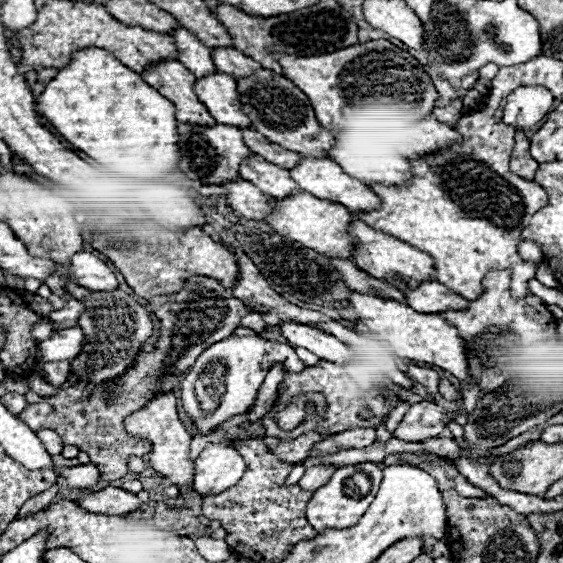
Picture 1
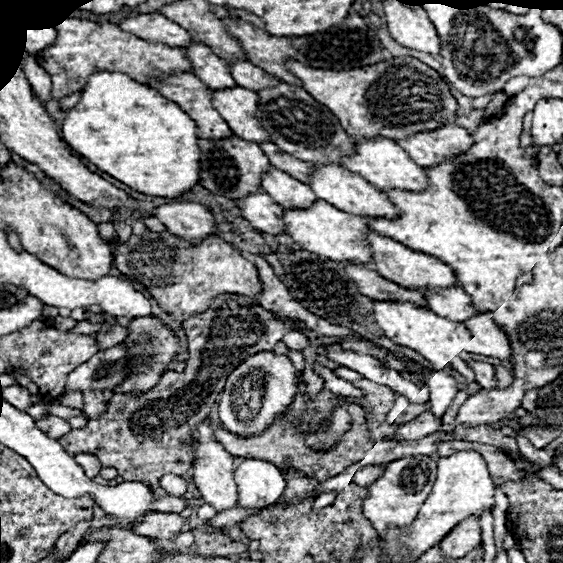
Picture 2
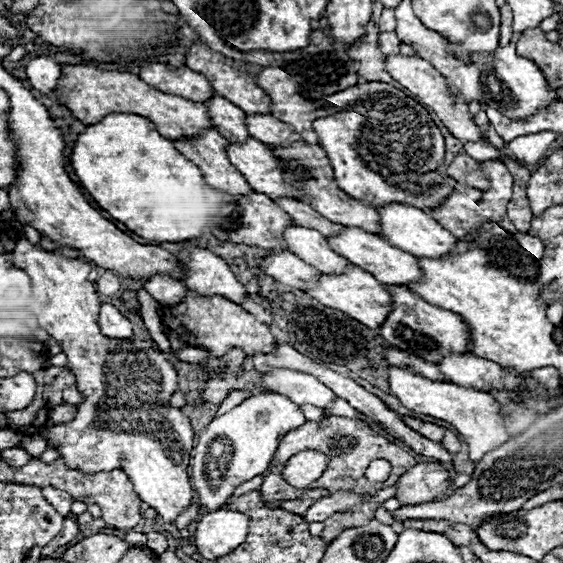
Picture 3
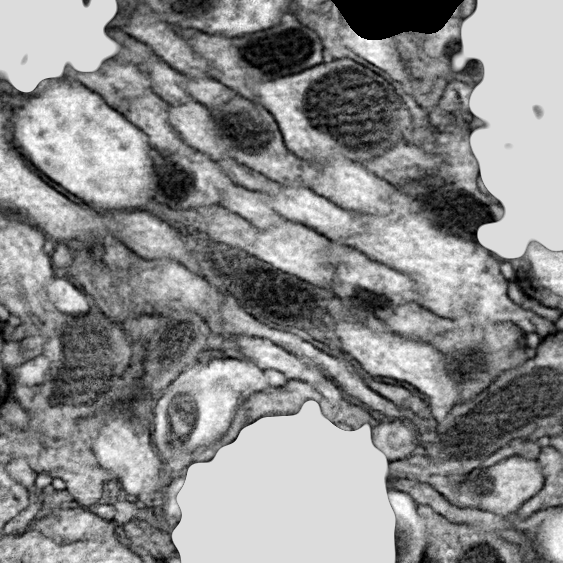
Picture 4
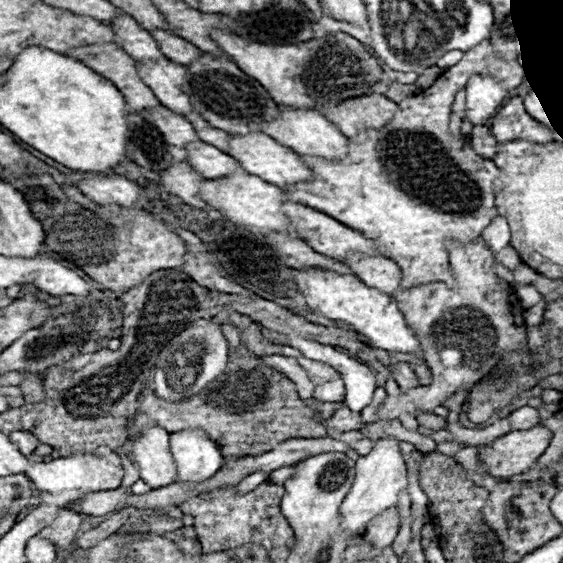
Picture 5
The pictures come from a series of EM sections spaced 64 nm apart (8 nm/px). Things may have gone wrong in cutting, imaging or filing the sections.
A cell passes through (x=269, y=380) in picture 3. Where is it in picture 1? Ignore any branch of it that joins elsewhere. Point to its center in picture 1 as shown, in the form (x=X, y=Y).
(x=329, y=348)

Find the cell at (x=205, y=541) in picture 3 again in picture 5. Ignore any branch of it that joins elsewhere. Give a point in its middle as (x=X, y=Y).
(x=198, y=457)

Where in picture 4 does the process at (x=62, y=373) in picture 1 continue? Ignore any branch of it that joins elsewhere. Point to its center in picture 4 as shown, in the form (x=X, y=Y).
(x=24, y=395)

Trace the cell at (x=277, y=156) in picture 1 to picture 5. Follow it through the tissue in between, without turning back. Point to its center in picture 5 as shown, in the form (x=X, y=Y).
(x=208, y=135)

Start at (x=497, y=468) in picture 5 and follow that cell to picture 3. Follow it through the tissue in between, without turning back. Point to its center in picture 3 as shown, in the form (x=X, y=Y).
(x=534, y=534)

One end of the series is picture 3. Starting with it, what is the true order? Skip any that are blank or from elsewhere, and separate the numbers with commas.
3, 4, 1, 2, 5

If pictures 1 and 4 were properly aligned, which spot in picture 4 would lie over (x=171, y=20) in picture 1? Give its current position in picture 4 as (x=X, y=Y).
(x=135, y=44)

